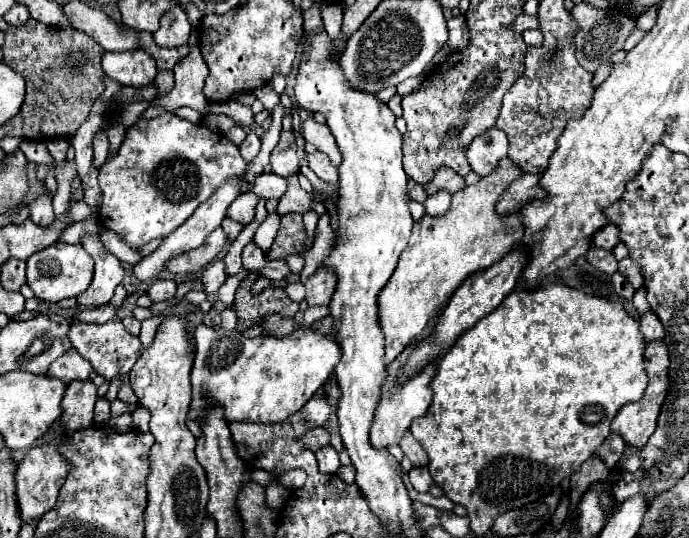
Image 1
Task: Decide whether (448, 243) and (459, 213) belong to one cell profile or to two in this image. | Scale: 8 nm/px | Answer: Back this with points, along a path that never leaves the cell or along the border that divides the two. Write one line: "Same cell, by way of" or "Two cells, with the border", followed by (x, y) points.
Same cell, by way of (451, 227)

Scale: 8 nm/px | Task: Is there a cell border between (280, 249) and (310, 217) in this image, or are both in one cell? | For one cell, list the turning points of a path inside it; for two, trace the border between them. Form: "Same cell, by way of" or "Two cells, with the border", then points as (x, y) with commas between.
Two cells, with the border (303, 214), (303, 225), (305, 227), (305, 233), (307, 235), (307, 238), (305, 239), (305, 246), (308, 251)

